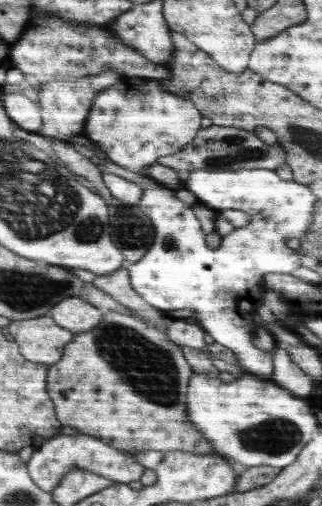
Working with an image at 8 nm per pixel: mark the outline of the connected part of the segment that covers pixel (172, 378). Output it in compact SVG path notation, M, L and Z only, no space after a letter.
M107 312L96 328L76 334L74 340L64 347L60 361L47 367L46 379L55 416L62 425L74 427L80 434L96 437L120 451L184 450L202 455L220 455L232 463L225 455L215 453L212 444L202 438L187 418L187 387L194 373L181 347L169 341L164 332L132 315Z

